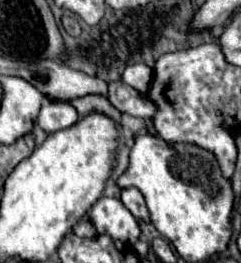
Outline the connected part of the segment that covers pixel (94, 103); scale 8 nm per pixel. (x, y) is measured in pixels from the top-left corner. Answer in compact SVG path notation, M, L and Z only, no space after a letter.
M85 95L85 97L77 97L71 99L71 105L77 109L79 117L87 117L91 113L101 113L111 117L115 123L121 121L121 113L103 97L103 95Z

